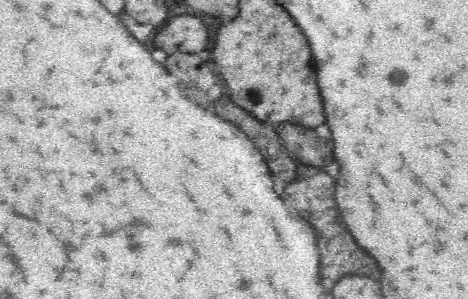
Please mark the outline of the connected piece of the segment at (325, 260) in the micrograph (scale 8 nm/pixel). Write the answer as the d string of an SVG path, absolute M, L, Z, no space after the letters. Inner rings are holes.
M299 162L296 164L295 180L285 186L282 198L290 200L294 210L302 212L302 216L316 228L318 248L320 248L320 258L322 258L320 260L322 276L332 278L332 280L340 280L340 276L354 274L354 268L356 268L356 274L370 276L374 270L378 270L378 264L370 254L366 254L354 242L354 238L348 234L344 222L340 222L340 212L334 202L334 178L318 167Z

